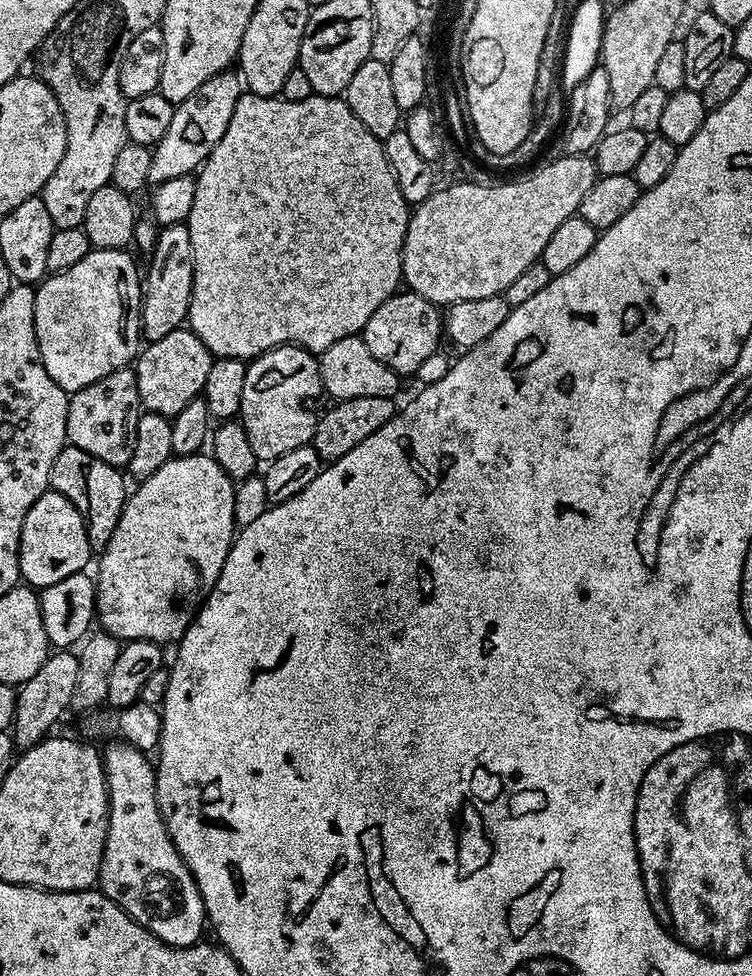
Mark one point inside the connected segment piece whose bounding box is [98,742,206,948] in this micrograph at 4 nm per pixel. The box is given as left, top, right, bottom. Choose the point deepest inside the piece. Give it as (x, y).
(141, 871)

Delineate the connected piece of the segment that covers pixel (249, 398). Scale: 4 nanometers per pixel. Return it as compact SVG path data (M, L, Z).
M281 344L263 352L248 364L246 382L242 382L242 402L238 417L250 438L257 461L282 458L298 446L311 444L316 433L316 399L322 396L320 361L313 353L296 344Z

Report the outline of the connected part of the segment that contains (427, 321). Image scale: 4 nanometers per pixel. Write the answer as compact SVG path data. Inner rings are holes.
M411 290L397 291L366 322L363 338L370 354L401 378L411 377L426 358L438 352L442 341L442 312L435 304Z

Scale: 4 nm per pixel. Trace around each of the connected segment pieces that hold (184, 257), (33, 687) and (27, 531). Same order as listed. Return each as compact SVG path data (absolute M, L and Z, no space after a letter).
M187 223L161 227L148 259L148 272L146 268L142 276L140 326L143 339L151 342L166 338L170 330L181 327L188 319L194 286L194 246L190 246Z
M56 650L48 655L46 662L35 672L34 678L30 678L24 684L19 685L16 693L16 719L14 721L14 739L17 749L25 750L33 748L35 744L42 741L53 731L52 727L59 722L72 706L74 690L78 687L78 655L72 650Z
M47 491L30 506L26 518L22 522L22 538L20 539L20 578L25 585L37 590L46 586L54 586L54 582L62 582L62 578L70 578L70 574L78 574L89 566L88 559L94 553L86 538L86 526L82 514L62 494Z

